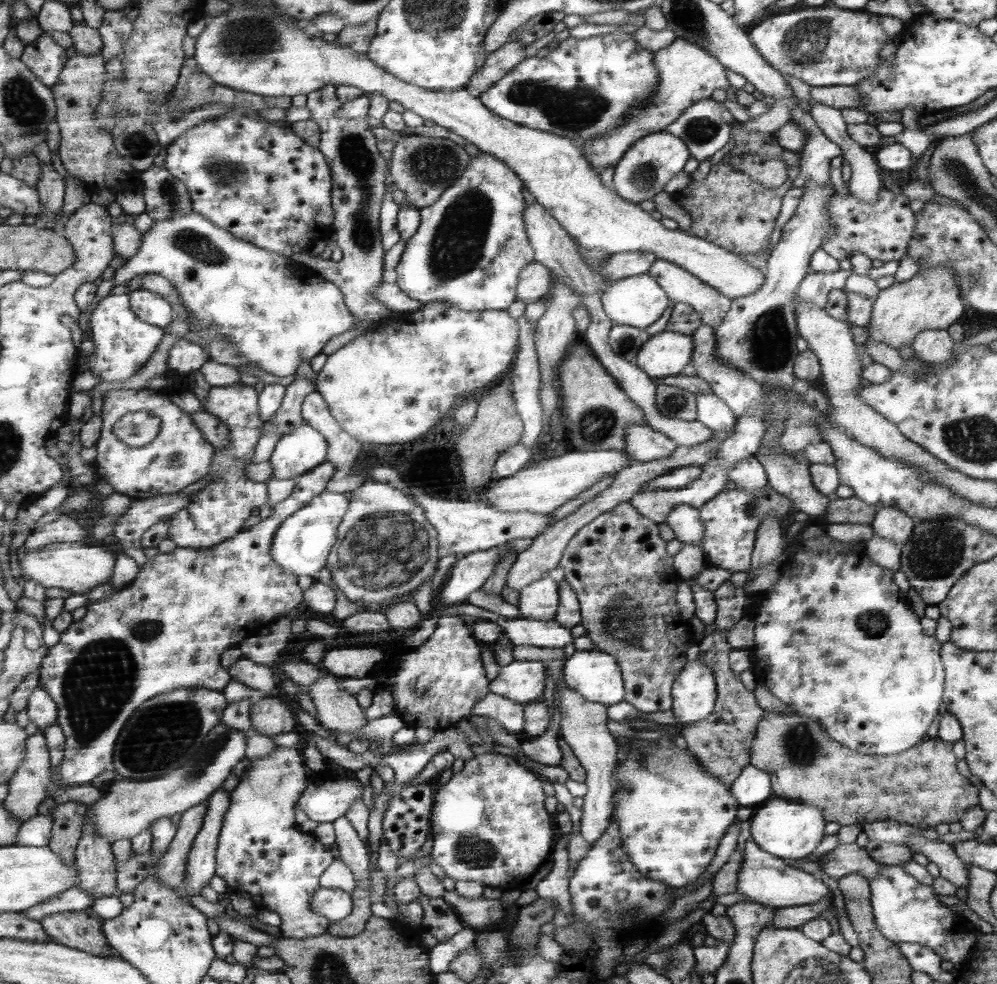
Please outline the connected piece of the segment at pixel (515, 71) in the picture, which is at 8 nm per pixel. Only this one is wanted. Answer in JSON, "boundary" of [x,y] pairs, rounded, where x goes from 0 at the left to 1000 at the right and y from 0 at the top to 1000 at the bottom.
{"boundary":[[[619,32],[589,41],[577,41],[571,37],[547,58],[527,58],[507,78],[478,99],[496,118],[529,130],[570,138],[580,144],[616,133],[633,111],[644,109],[652,101],[660,82],[661,73],[655,62],[655,53],[640,45],[632,34]]]}

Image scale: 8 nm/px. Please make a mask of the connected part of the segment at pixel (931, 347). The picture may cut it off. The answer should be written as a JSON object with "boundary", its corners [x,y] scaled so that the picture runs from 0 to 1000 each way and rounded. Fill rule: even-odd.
{"boundary":[[[926,335],[914,351],[918,363],[931,370],[944,370],[954,363],[957,349],[949,335]]]}

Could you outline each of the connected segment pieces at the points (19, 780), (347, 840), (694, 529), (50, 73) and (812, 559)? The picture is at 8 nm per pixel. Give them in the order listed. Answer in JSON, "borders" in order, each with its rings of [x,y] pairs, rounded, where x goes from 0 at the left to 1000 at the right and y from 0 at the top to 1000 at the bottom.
{"borders":[[[[36,744],[27,751],[27,772],[15,784],[15,789],[8,797],[8,808],[4,813],[6,823],[11,825],[11,831],[19,837],[29,835],[33,829],[37,829],[39,819],[49,812],[49,800],[53,798],[53,787],[51,787],[51,770],[48,760],[48,752],[44,745]]],[[[340,829],[338,833],[331,836],[334,839],[335,857],[338,858],[340,873],[354,887],[357,900],[372,909],[369,895],[370,866],[366,854],[358,850],[346,829]]],[[[680,512],[670,520],[666,530],[672,535],[676,547],[682,552],[702,555],[707,537],[699,516],[691,512]]],[[[42,32],[32,43],[26,46],[21,61],[48,88],[59,83],[68,61],[67,50],[54,40],[54,33]]],[[[837,548],[836,551],[836,558],[831,561],[805,559],[794,563],[791,570],[795,570],[795,578],[786,581],[773,598],[764,601],[765,610],[759,623],[754,626],[756,651],[752,661],[758,670],[754,674],[753,681],[760,694],[767,696],[775,707],[786,713],[795,725],[815,731],[838,754],[867,767],[894,768],[918,759],[928,748],[936,730],[942,726],[944,701],[948,699],[948,679],[944,679],[945,671],[942,671],[944,653],[937,646],[930,646],[925,642],[923,630],[920,630],[920,626],[912,620],[910,610],[904,608],[902,597],[896,593],[896,579],[880,575],[870,566],[866,553]]]]}

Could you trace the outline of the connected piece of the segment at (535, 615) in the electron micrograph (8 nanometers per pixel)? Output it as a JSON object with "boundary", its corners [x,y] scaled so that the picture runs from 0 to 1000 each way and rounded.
{"boundary":[[[550,583],[521,600],[520,624],[531,630],[553,630],[559,624],[560,592]]]}

